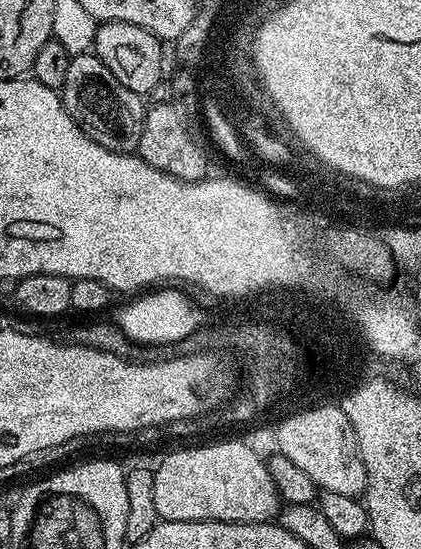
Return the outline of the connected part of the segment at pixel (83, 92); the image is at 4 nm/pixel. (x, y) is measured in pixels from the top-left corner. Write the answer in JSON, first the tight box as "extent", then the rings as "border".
{"extent":[61,53,147,154],"border":[[[94,53],[76,54],[65,72],[65,85],[61,91],[63,106],[73,116],[73,120],[86,132],[89,140],[97,140],[101,148],[118,154],[133,154],[138,151],[141,128],[147,115],[144,99],[125,88],[105,68],[105,64]]]}

